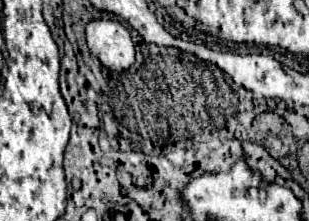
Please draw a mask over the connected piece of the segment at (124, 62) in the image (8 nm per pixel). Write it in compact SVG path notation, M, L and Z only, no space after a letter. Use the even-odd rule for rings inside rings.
M111 18L91 20L85 28L87 46L103 66L111 70L125 70L133 64L135 46L125 26Z

